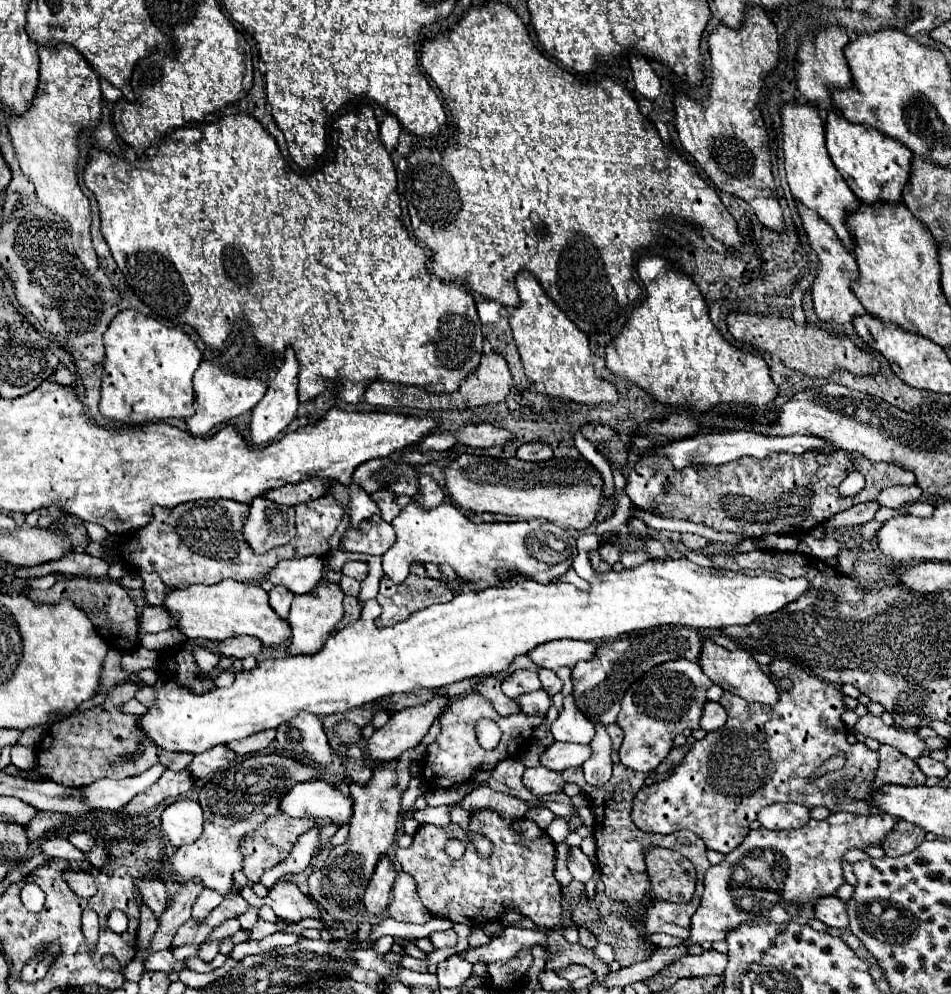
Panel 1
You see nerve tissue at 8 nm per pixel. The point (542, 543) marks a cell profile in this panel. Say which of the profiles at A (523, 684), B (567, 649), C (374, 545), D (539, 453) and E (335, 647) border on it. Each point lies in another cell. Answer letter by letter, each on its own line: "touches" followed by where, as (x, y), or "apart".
A: apart
B: apart
C: touches (394, 541)
D: apart
E: touches (483, 589)

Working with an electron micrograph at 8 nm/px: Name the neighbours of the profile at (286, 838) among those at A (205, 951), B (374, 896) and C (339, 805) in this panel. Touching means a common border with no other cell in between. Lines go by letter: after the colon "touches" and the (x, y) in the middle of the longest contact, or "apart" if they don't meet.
A: apart
B: apart
C: touches (298, 817)

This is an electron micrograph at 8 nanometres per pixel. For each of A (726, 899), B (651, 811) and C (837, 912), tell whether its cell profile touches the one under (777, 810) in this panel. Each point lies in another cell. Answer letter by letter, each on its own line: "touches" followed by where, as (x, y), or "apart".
A: touches (785, 828)
B: touches (782, 802)
C: apart

